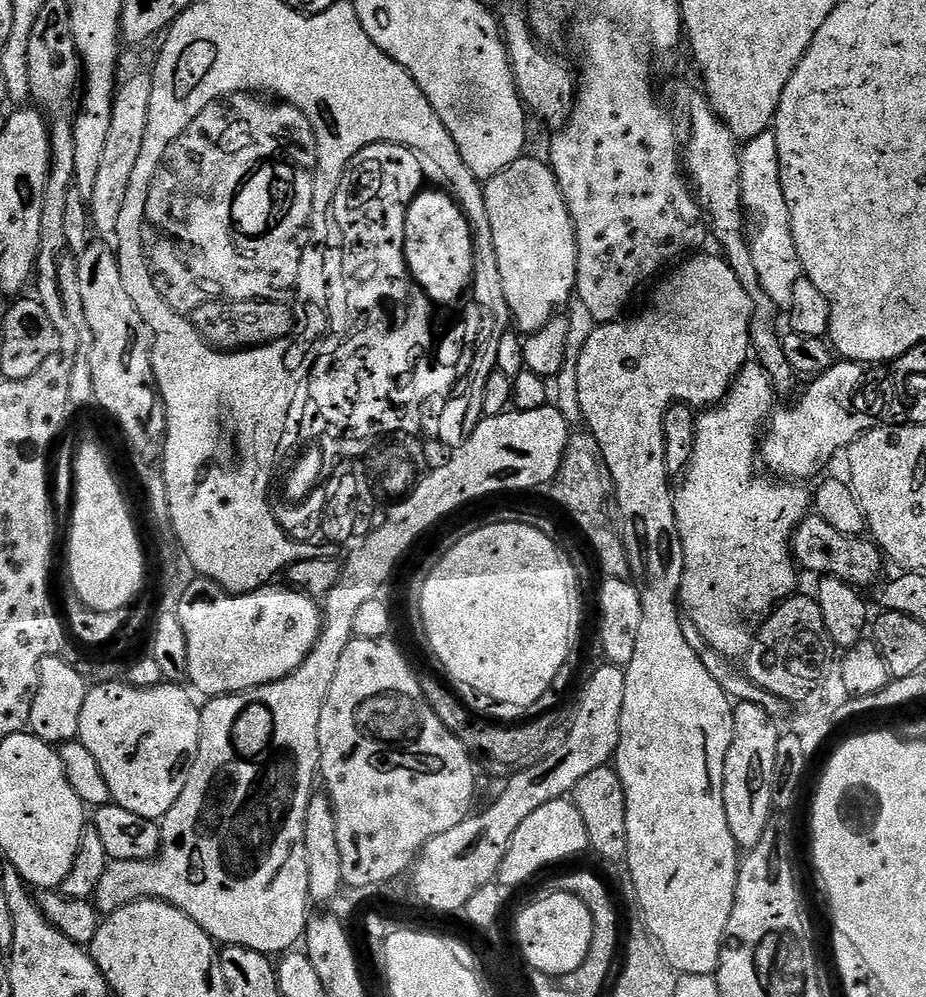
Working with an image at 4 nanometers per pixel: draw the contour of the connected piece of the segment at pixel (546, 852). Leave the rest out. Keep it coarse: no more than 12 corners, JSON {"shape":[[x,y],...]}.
{"shape":[[571,799],[538,806],[510,838],[505,889],[587,853]]}

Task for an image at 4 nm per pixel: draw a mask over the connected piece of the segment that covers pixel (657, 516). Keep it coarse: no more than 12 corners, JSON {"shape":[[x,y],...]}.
{"shape":[[723,255],[593,327],[584,424],[642,608],[614,767],[643,927],[713,975],[734,704],[680,625],[674,398],[750,360]]}

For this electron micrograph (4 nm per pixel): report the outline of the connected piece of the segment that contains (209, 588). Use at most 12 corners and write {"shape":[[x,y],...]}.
{"shape":[[195,578],[176,613],[204,698],[286,678],[320,639],[291,586]]}

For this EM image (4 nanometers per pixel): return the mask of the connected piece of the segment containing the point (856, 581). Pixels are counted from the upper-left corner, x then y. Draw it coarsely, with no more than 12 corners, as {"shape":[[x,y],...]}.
{"shape":[[815,514],[797,526],[792,559],[857,590],[881,579],[871,539]]}

